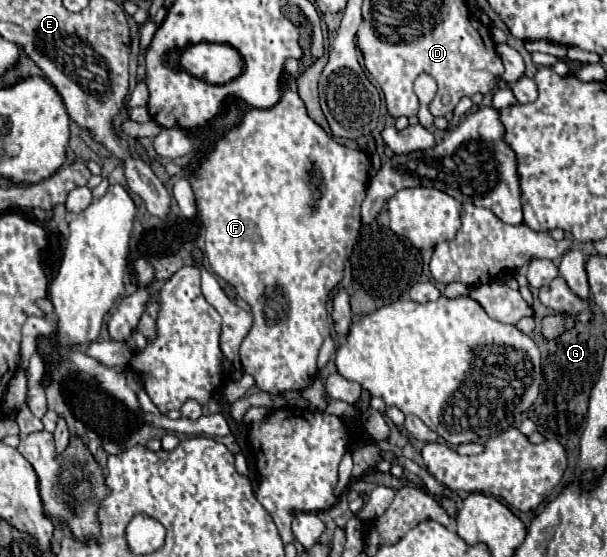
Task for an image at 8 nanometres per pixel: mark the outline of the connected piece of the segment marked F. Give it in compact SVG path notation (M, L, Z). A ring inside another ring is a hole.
M286 88L280 102L270 108L270 110L246 110L240 116L238 126L234 126L232 130L224 132L212 146L212 150L208 154L204 154L198 160L198 168L192 174L186 174L188 182L192 184L194 190L194 198L196 198L196 208L200 214L200 220L206 228L206 258L210 262L210 268L214 274L218 274L222 280L228 280L228 284L234 286L236 294L250 304L252 308L252 316L254 316L254 324L248 332L248 336L244 338L242 346L240 346L240 360L242 360L242 368L246 374L254 376L256 386L268 394L280 394L280 392L288 392L288 390L304 390L306 386L310 386L316 378L316 358L318 358L318 350L324 342L324 338L330 334L330 326L328 326L328 312L326 312L326 302L330 292L340 284L342 280L342 256L344 260L348 260L352 246L356 244L358 232L360 232L360 204L366 196L366 188L368 188L368 174L370 172L370 156L364 150L354 150L354 148L346 148L342 144L338 144L322 126L318 126L306 112L306 106L302 102L302 98L298 96L298 92L294 88Z

